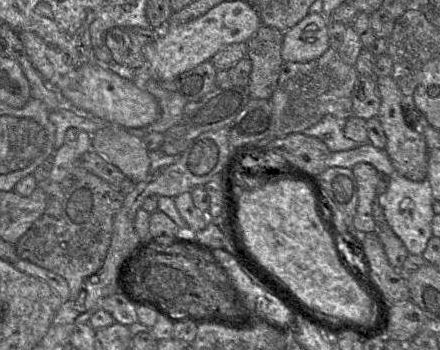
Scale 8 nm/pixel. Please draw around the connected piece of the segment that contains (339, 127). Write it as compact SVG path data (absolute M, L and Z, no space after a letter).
M326 115L317 124L302 133L322 140L331 153L355 149L363 143L355 142L345 136L344 126L346 120Z

